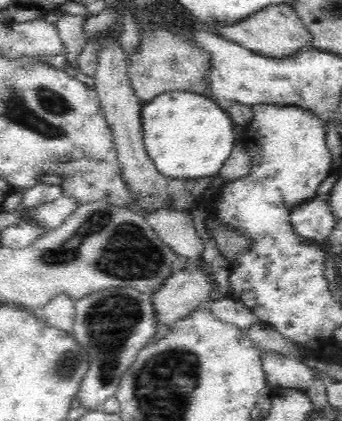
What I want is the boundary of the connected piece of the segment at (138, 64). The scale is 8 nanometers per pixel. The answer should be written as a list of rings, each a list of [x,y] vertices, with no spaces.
[[[163,28],[144,32],[140,51],[129,57],[129,80],[141,103],[175,91],[194,92],[210,97],[207,87],[203,85],[203,78],[209,72],[209,57],[197,45],[188,42],[183,34],[173,34]]]

